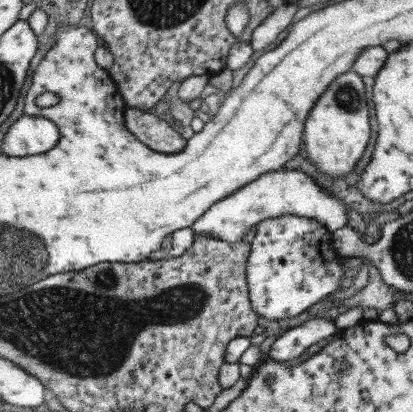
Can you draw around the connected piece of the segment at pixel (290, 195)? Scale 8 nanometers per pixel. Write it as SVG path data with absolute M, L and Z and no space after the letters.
M283 168L262 175L233 195L214 203L192 228L197 234L212 235L223 241L235 243L240 242L249 229L257 227L259 223L267 219L299 216L317 220L323 223L327 230L334 232L347 227L348 210L349 207L343 201L321 190L311 175L296 168L293 170Z

